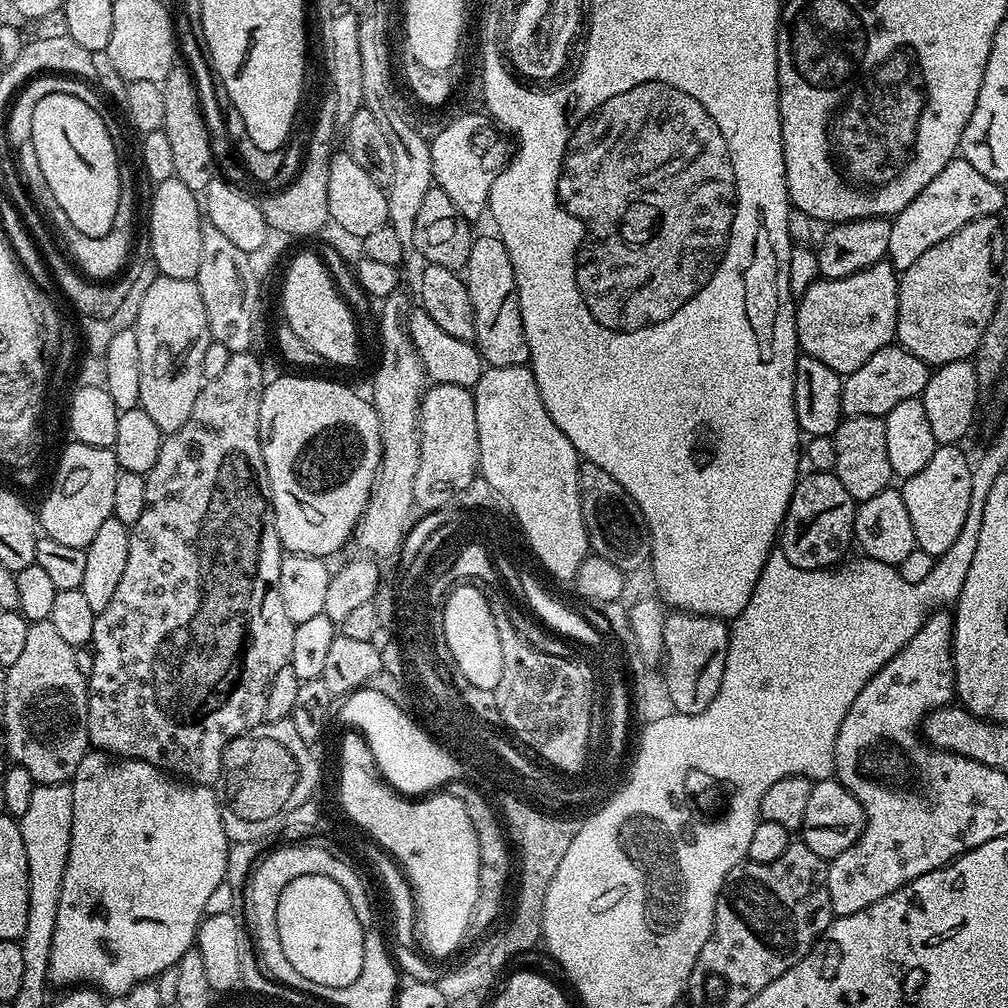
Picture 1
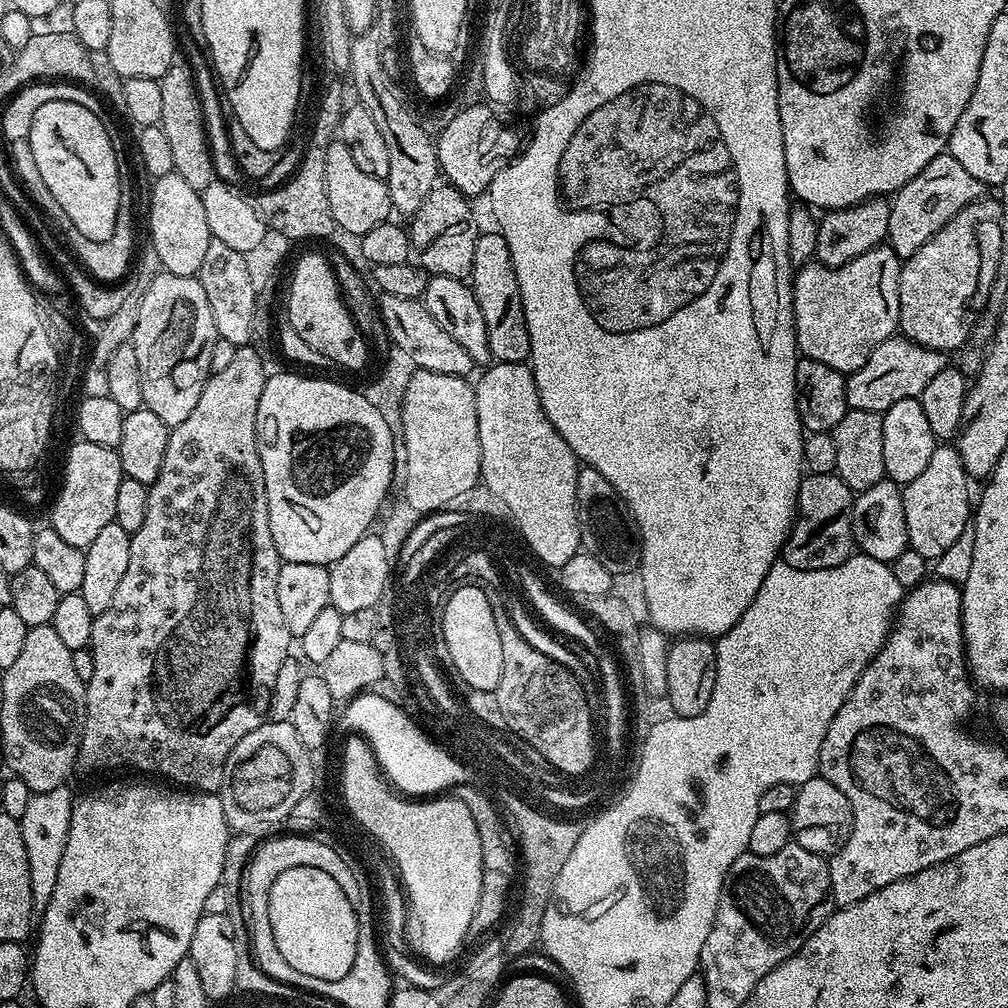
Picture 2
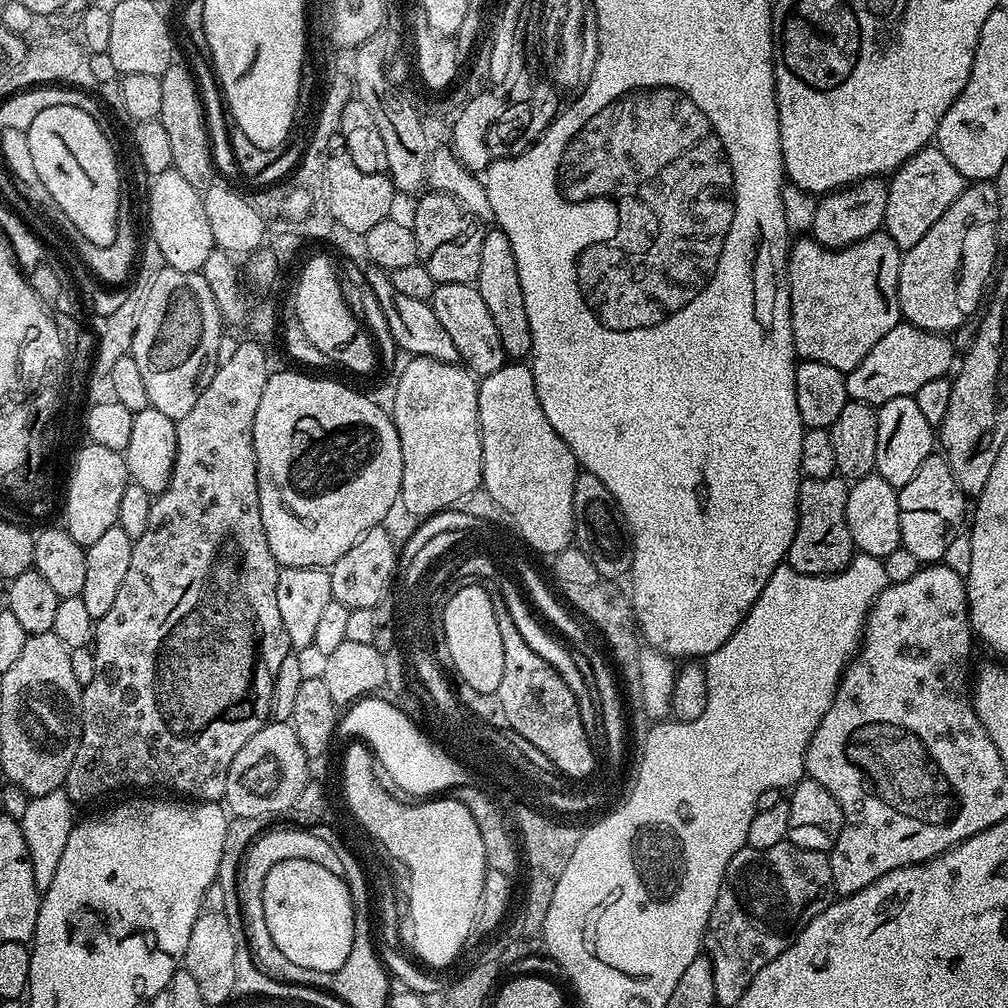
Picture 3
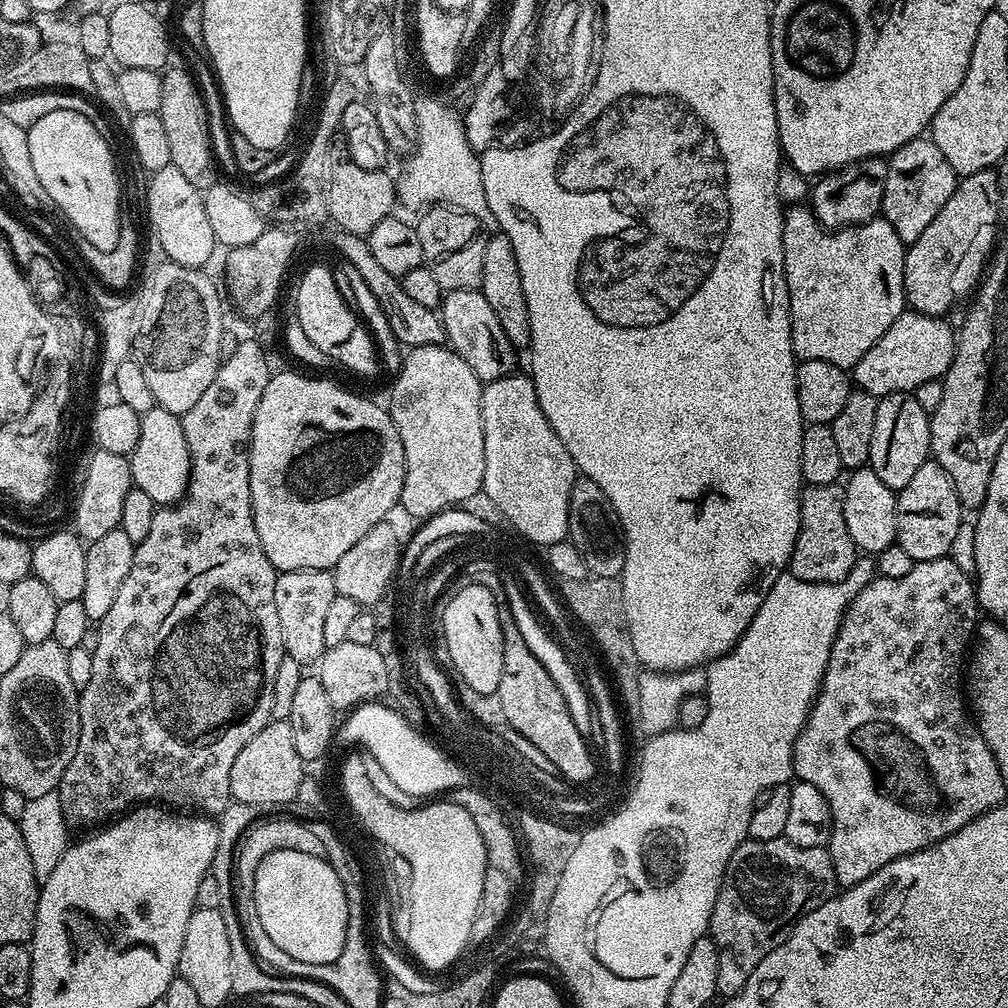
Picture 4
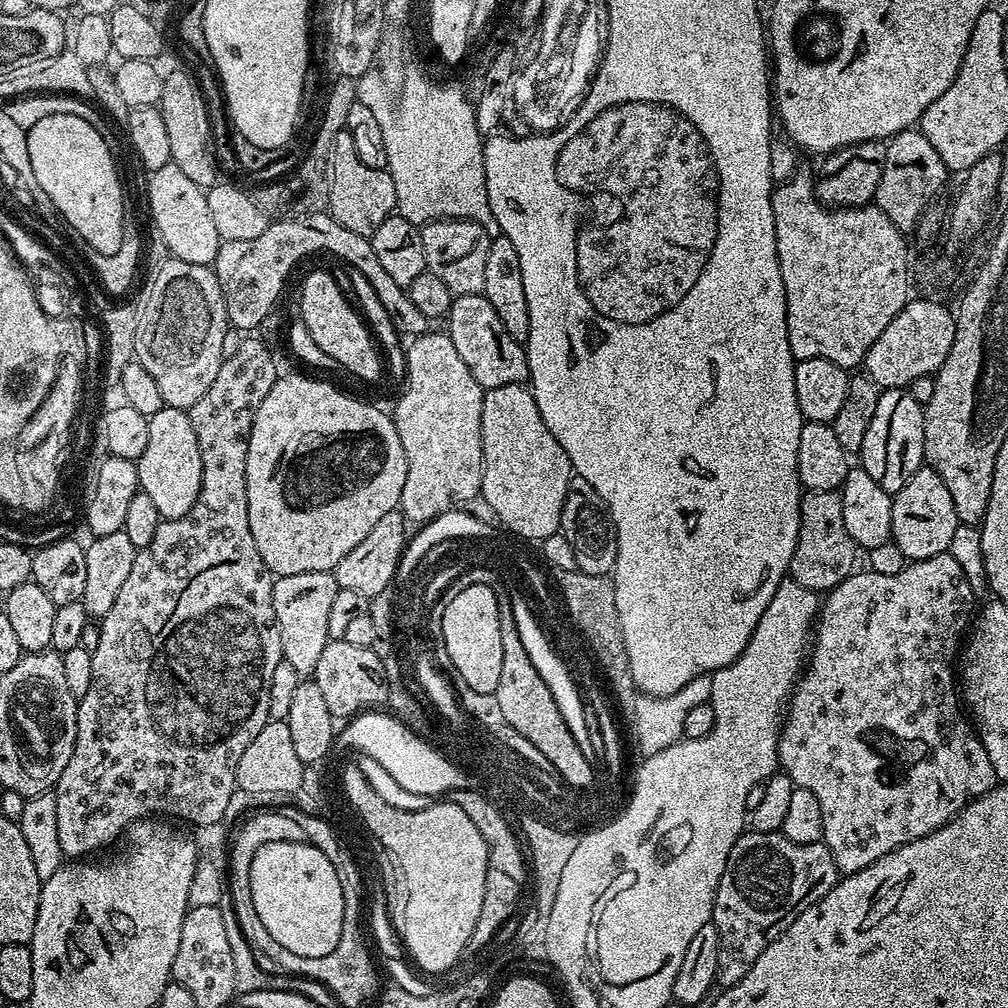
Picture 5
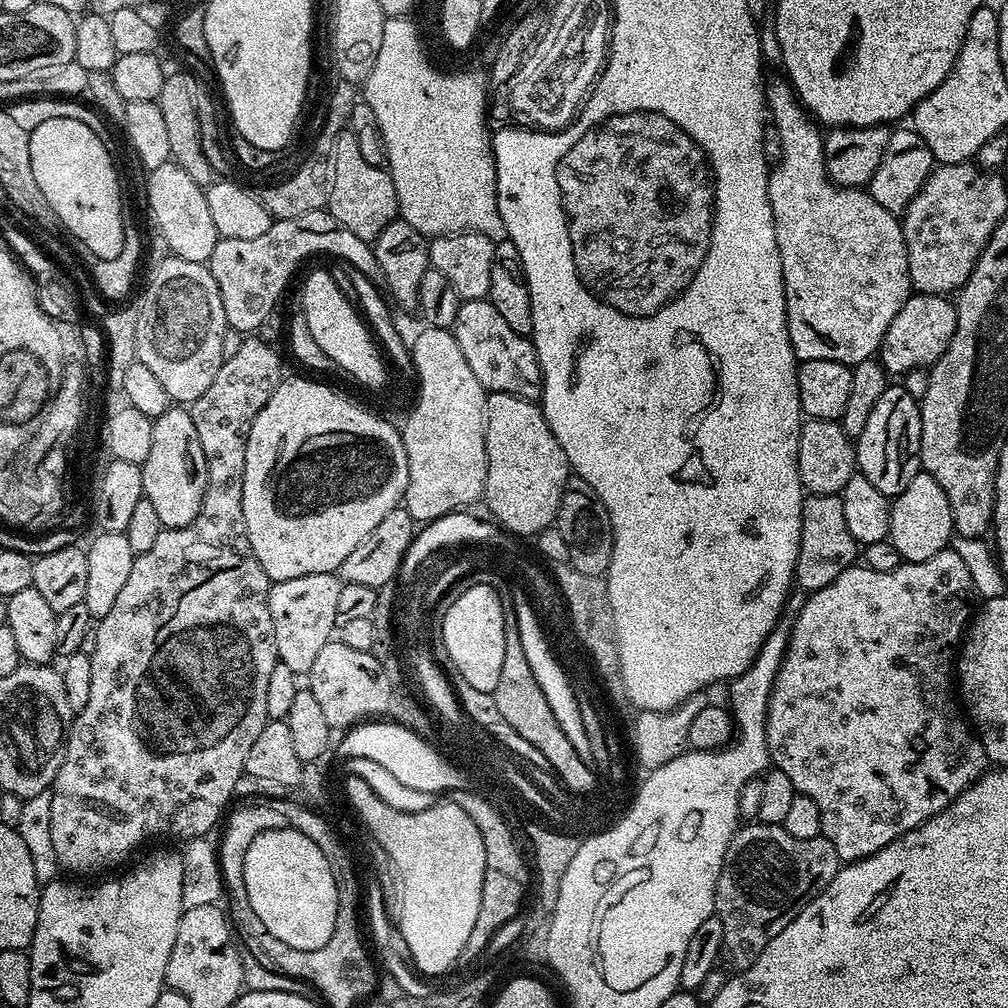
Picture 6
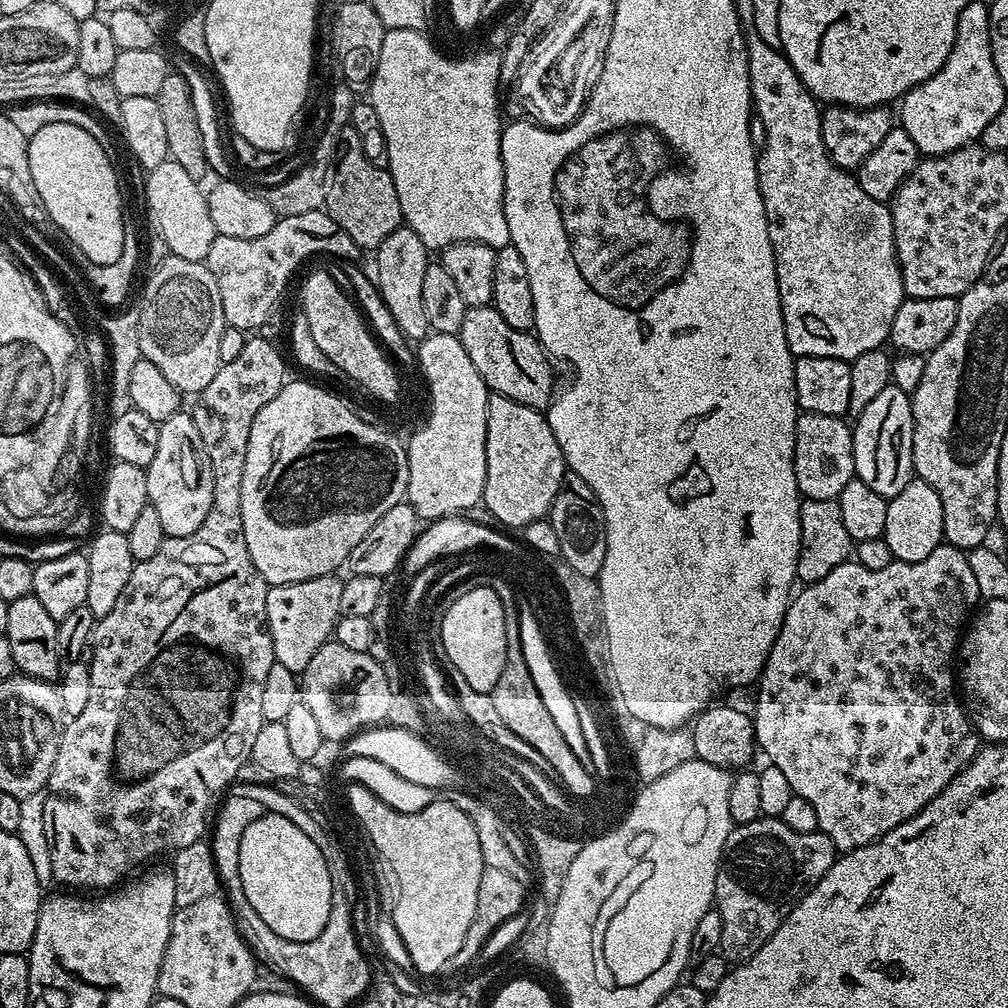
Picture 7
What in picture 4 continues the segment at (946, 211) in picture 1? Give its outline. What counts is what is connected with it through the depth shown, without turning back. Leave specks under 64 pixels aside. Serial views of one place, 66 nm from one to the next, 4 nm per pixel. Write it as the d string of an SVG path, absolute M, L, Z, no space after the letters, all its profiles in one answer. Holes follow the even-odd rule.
M917 138L906 142L897 152L887 157L886 194L882 194L882 216L894 226L894 234L902 238L907 246L913 244L934 222L938 210L946 206L950 194L954 194L957 172L952 169L950 162L938 150L938 146L930 138Z

